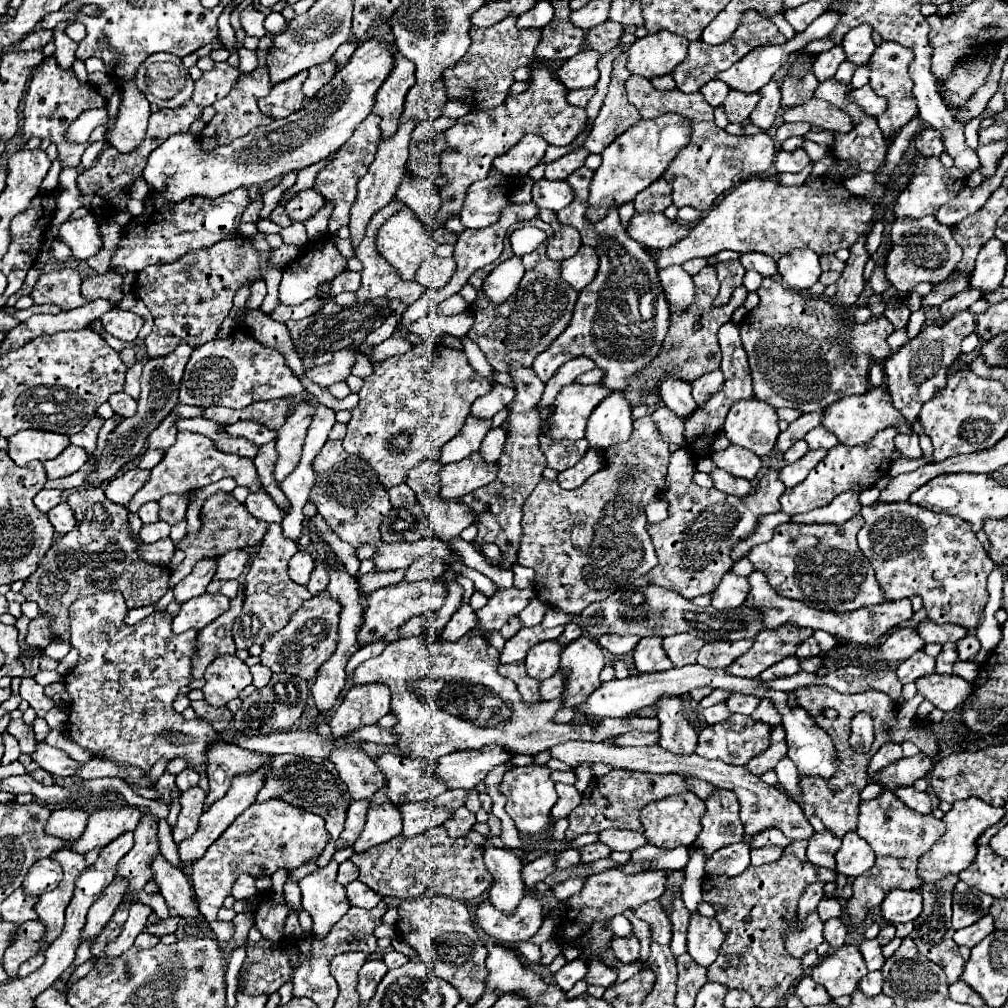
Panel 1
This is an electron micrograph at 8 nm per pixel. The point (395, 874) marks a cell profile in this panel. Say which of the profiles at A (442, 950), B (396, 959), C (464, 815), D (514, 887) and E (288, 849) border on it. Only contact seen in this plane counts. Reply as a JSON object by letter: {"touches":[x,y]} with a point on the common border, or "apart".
{"A":{"touches":[411,899]},"B":"apart","C":{"touches":[449,835]},"D":{"touches":[486,867]},"E":"apart"}

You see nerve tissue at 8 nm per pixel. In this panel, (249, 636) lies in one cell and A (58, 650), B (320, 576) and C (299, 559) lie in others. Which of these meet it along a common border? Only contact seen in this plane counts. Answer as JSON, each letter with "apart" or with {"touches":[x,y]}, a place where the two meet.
{"A":"apart","B":{"touches":[309,591]},"C":{"touches":[288,572]}}

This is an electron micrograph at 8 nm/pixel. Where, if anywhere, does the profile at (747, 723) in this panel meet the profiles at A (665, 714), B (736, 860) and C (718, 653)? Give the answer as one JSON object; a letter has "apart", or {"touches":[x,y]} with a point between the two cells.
{"A":{"touches":[696,740]},"B":"apart","C":"apart"}

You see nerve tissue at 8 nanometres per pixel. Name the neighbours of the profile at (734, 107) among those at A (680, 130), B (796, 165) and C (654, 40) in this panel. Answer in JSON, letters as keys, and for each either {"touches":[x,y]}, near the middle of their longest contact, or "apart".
{"A":"apart","B":"apart","C":"apart"}

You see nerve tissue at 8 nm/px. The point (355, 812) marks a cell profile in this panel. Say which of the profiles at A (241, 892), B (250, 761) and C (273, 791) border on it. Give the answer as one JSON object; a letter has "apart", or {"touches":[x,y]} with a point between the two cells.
{"A":"apart","B":"apart","C":{"touches":[345,816]}}

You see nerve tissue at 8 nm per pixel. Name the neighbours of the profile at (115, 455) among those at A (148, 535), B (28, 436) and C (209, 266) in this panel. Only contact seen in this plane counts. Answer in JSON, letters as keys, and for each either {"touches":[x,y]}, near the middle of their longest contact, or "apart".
{"A":"apart","B":"apart","C":{"touches":[173,349]}}

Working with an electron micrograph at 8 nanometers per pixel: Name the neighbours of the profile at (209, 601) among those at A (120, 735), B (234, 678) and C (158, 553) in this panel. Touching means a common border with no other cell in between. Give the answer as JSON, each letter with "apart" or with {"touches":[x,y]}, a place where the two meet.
{"A":{"touches":[183,631]},"B":"apart","C":"apart"}

